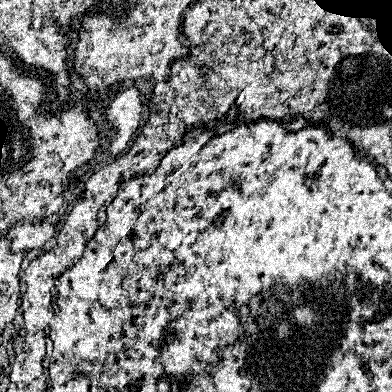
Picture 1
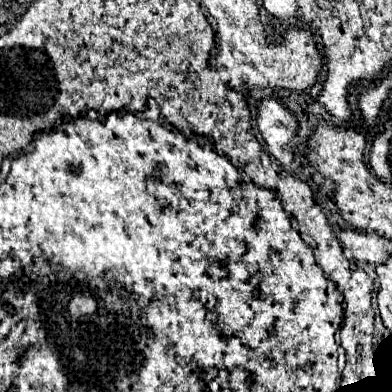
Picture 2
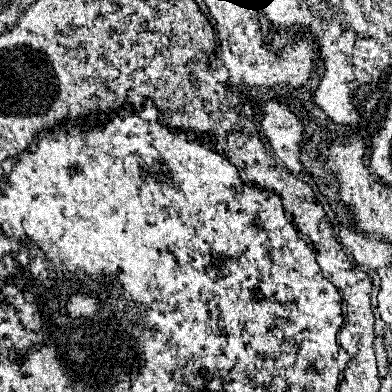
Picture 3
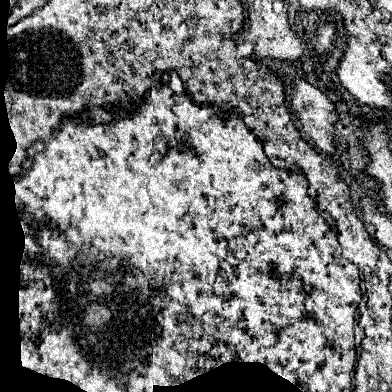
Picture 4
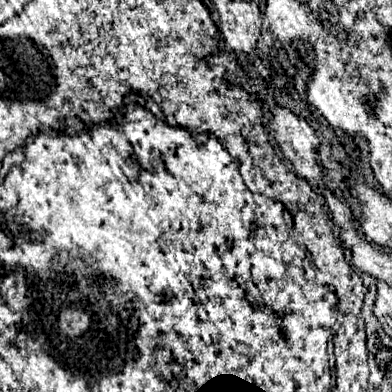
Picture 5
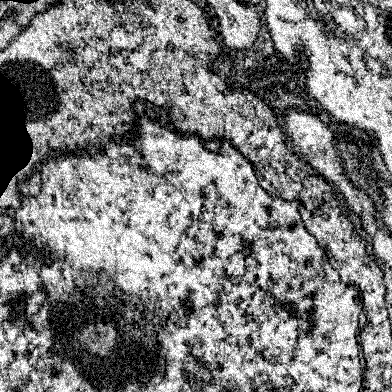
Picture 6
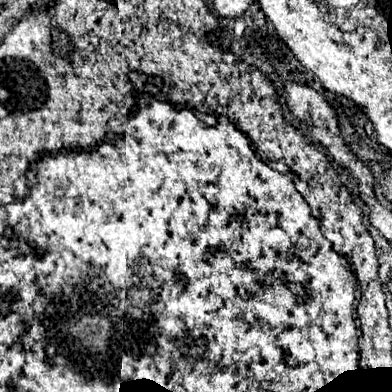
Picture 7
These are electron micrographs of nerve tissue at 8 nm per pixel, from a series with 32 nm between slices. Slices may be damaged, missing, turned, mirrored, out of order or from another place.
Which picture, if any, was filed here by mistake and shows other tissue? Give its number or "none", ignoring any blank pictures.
none

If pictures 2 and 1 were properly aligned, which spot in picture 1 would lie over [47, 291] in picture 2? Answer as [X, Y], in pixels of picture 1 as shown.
[339, 300]

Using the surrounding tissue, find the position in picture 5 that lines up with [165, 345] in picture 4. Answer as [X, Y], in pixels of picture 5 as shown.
[139, 367]

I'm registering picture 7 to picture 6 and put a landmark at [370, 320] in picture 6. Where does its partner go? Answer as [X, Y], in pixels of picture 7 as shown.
[364, 290]

